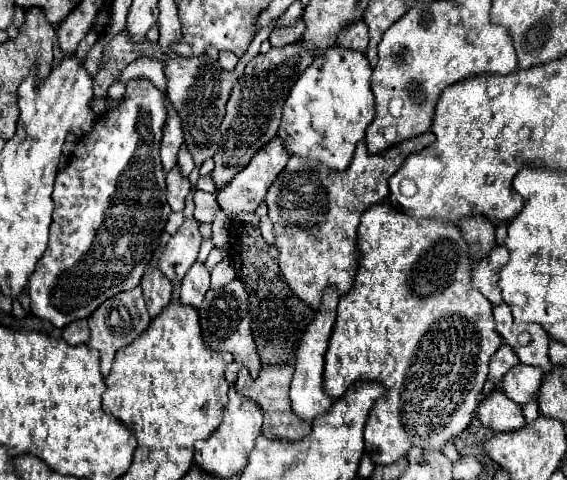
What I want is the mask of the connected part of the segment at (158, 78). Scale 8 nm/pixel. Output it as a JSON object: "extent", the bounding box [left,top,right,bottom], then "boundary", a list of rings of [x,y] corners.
{"extent":[120,56,166,92],"boundary":[[[140,56],[140,58],[136,58],[134,62],[130,62],[130,64],[124,68],[120,80],[128,82],[128,80],[132,80],[132,78],[146,78],[146,80],[150,80],[152,84],[156,84],[162,92],[166,90],[164,66],[162,66],[162,62],[158,62],[158,60]]]}

